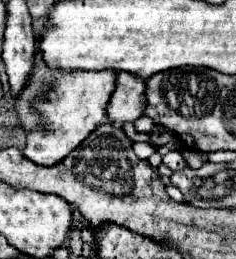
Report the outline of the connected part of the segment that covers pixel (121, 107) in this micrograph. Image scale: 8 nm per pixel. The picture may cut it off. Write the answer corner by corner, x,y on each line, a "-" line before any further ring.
130,73
116,75
116,87
110,95
106,115
110,123
126,123
142,117
146,101
142,101
142,89
146,81
140,77
130,77

